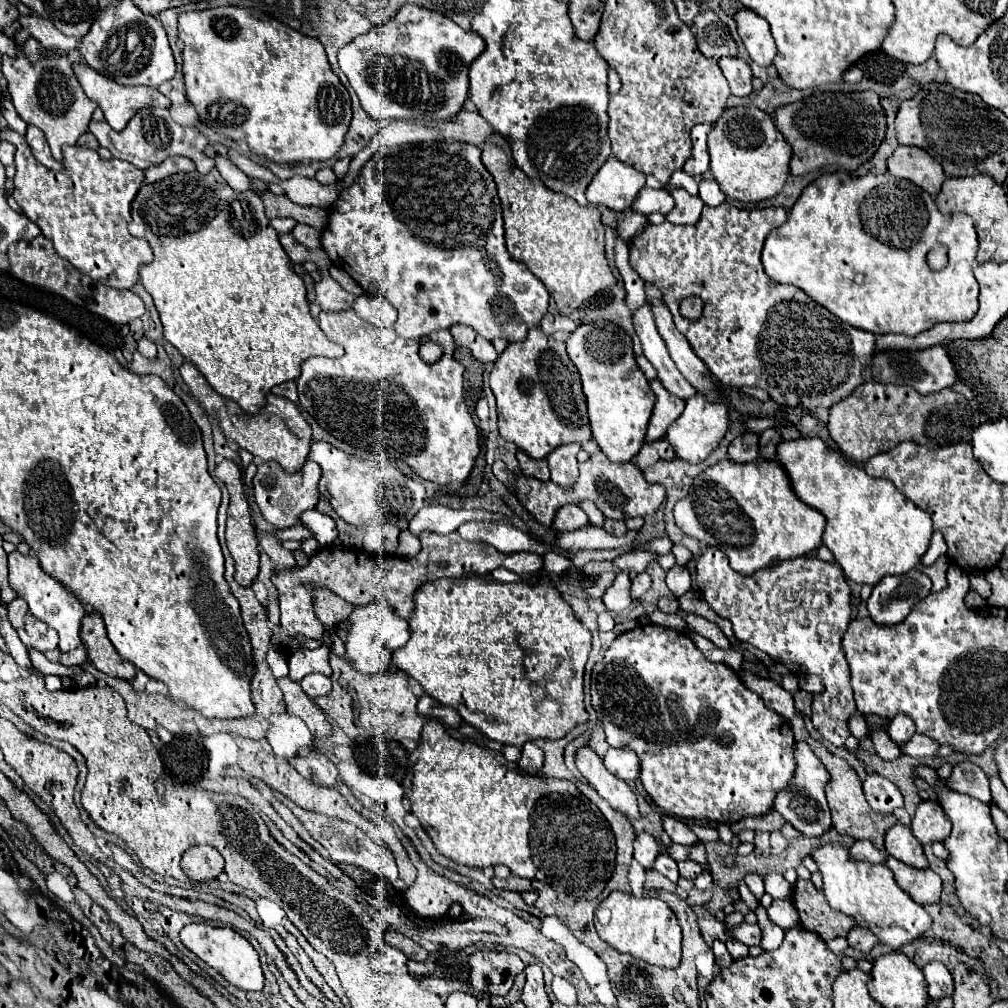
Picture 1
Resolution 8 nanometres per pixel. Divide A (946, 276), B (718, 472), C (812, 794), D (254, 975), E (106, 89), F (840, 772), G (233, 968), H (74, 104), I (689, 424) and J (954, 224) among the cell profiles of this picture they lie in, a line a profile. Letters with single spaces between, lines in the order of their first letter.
A J
B
C
D G
E
F
H
I

